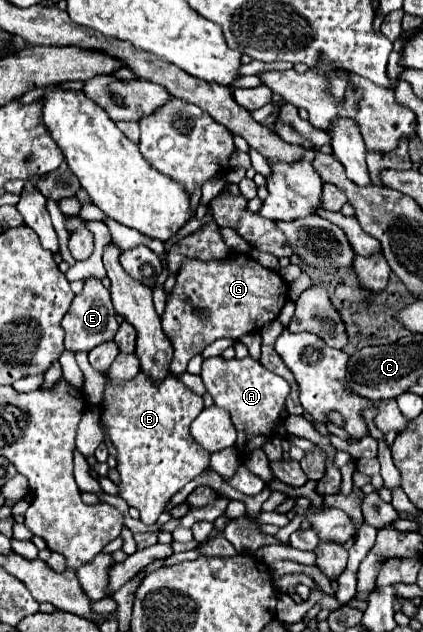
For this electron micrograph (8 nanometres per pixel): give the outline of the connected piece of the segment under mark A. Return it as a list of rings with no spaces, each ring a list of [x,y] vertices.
[[[217,355],[203,359],[201,379],[215,405],[231,413],[233,425],[237,429],[235,449],[239,453],[251,453],[255,449],[261,449],[273,437],[275,425],[281,421],[281,415],[285,411],[285,399],[291,389],[283,377],[265,369],[259,359],[223,359],[221,355]]]

